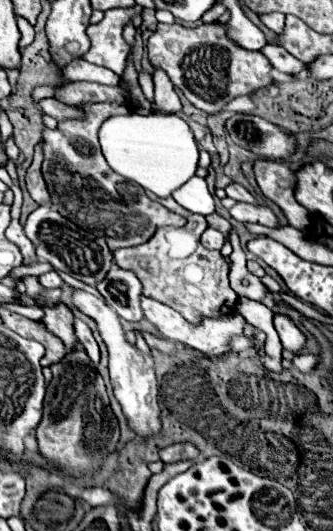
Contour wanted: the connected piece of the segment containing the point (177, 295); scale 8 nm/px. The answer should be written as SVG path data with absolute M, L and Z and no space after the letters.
M184 210L188 220L182 228L160 228L148 242L132 248L120 248L114 252L114 260L120 268L136 272L142 282L142 294L154 300L174 304L184 318L198 322L202 316L224 316L236 310L238 296L228 282L228 260L218 250L200 246L200 236L208 228L208 222L200 214Z

